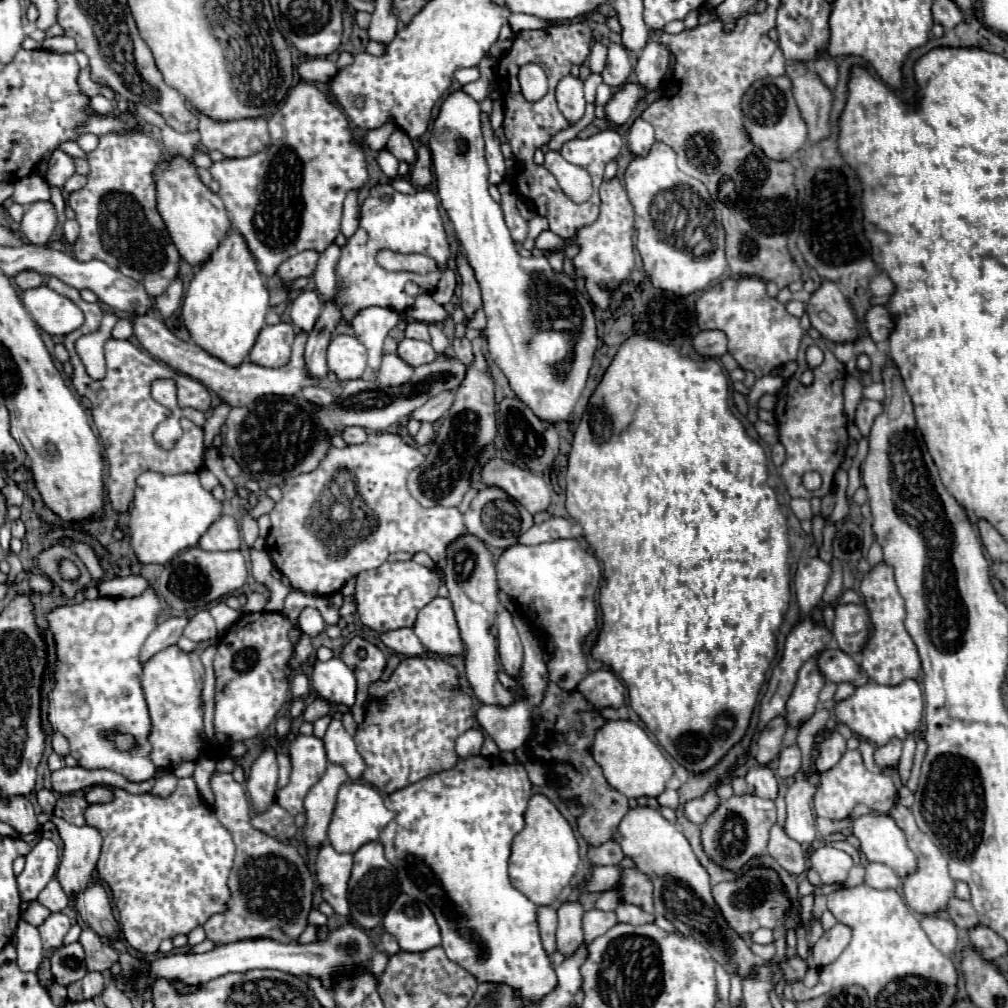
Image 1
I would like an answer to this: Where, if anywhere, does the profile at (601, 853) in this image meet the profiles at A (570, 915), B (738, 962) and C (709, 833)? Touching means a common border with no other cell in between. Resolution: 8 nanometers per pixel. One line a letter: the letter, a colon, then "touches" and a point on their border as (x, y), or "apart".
A: apart
B: touches (620, 846)
C: apart

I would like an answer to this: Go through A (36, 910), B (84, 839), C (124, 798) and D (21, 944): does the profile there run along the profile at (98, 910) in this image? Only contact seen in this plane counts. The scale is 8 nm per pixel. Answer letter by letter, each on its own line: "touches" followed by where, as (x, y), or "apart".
A: apart
B: touches (80, 892)
C: touches (114, 912)
D: apart

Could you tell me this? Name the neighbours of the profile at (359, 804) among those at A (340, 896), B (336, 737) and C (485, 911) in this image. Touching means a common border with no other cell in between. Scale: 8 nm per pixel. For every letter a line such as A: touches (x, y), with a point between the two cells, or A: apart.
A: touches (337, 850)
B: touches (355, 780)
C: touches (391, 820)

